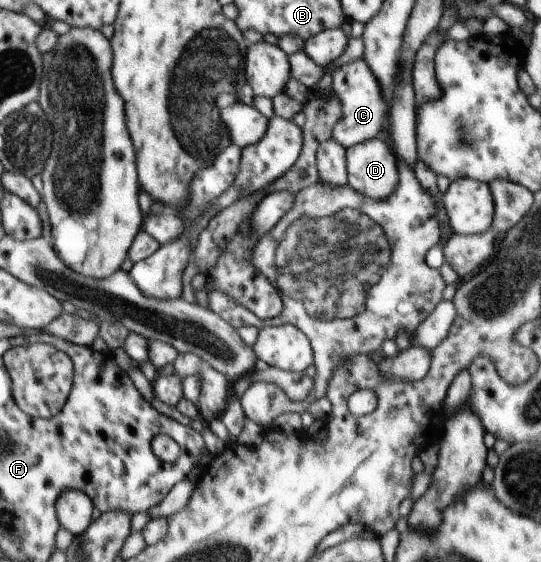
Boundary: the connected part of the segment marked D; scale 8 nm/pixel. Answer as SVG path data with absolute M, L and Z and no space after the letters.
M381 138L349 147L346 159L350 187L374 201L388 199L398 185L396 158L389 143Z

